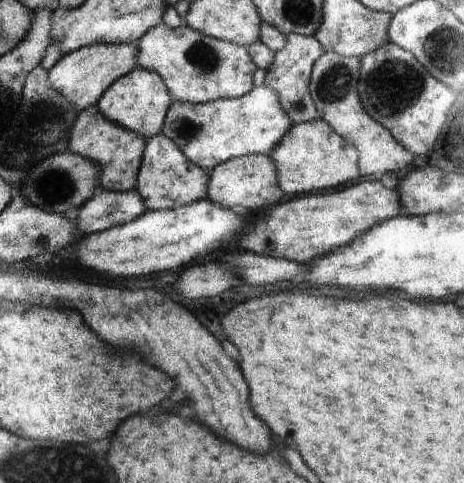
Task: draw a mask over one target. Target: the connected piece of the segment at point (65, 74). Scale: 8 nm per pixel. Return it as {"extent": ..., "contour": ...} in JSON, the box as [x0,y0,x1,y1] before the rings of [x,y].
{"extent":[49,42,138,112],"contour":[[[138,42],[129,44],[92,44],[76,52],[64,55],[49,70],[53,87],[75,105],[78,112],[97,105],[97,101],[118,79],[138,67]]]}

